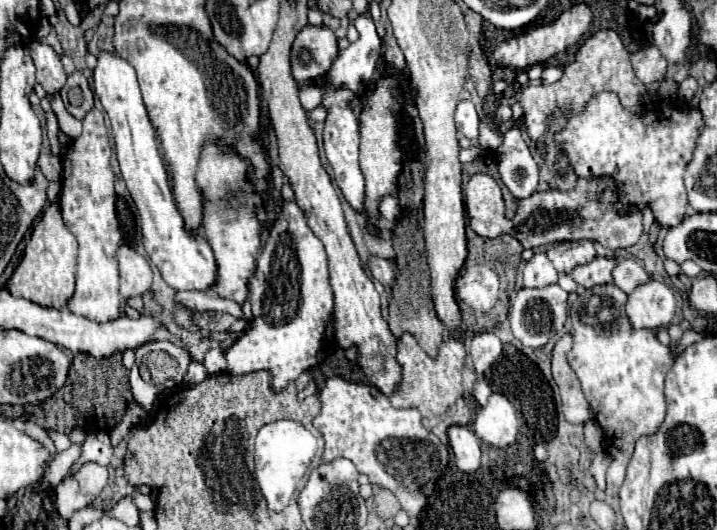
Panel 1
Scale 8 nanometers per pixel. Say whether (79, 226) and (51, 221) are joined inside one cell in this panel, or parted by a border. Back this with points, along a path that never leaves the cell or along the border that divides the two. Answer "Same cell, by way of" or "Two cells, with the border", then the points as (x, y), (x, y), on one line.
Two cells, with the border (59, 203), (62, 218), (78, 241), (75, 292), (67, 305)

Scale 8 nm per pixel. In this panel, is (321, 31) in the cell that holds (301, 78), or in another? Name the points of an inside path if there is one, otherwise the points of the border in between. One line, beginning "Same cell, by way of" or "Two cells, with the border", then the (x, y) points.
Same cell, by way of (296, 49)

